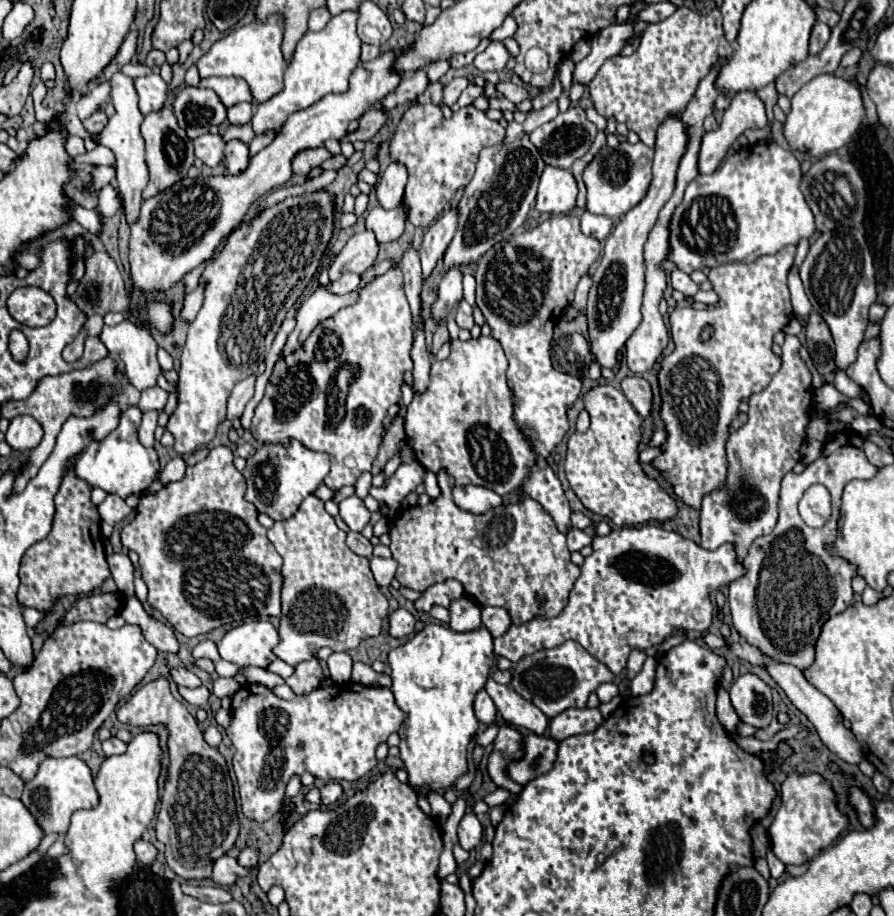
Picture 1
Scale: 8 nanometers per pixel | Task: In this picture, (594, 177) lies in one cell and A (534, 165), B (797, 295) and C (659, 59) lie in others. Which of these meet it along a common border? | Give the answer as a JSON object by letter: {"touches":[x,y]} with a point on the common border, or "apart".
{"A":"apart","B":"apart","C":{"touches":[645,144]}}

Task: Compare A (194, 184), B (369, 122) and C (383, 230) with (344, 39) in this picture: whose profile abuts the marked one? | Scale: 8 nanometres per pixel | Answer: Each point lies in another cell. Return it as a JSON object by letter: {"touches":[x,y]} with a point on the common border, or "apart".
{"A":{"touches":[323,96]},"B":"apart","C":"apart"}

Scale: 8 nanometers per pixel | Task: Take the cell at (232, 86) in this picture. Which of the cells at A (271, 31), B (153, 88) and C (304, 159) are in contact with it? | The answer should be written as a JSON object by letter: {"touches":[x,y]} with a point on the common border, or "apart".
{"A":{"touches":[235,77]},"B":"apart","C":"apart"}

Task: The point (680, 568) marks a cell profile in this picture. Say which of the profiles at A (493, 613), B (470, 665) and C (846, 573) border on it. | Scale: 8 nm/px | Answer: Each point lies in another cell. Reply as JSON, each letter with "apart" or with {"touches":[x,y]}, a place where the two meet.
{"A":{"touches":[502,633]},"B":{"touches":[493,648]},"C":{"touches":[742,575]}}

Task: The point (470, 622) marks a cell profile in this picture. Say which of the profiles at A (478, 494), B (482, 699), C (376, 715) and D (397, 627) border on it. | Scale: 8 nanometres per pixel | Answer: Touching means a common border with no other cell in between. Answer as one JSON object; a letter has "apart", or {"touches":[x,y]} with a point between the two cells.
{"A":"apart","B":"apart","C":"apart","D":"apart"}

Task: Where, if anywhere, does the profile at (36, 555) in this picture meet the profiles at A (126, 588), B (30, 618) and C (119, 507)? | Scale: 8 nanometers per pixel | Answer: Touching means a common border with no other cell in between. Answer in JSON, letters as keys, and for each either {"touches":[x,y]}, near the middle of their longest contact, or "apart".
{"A":{"touches":[108,565]},"B":{"touches":[34,608]},"C":{"touches":[98,513]}}

